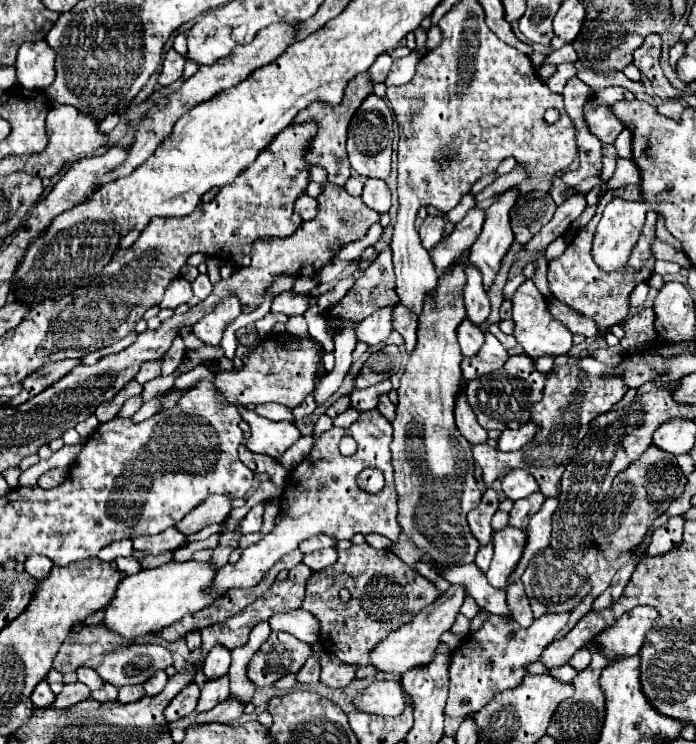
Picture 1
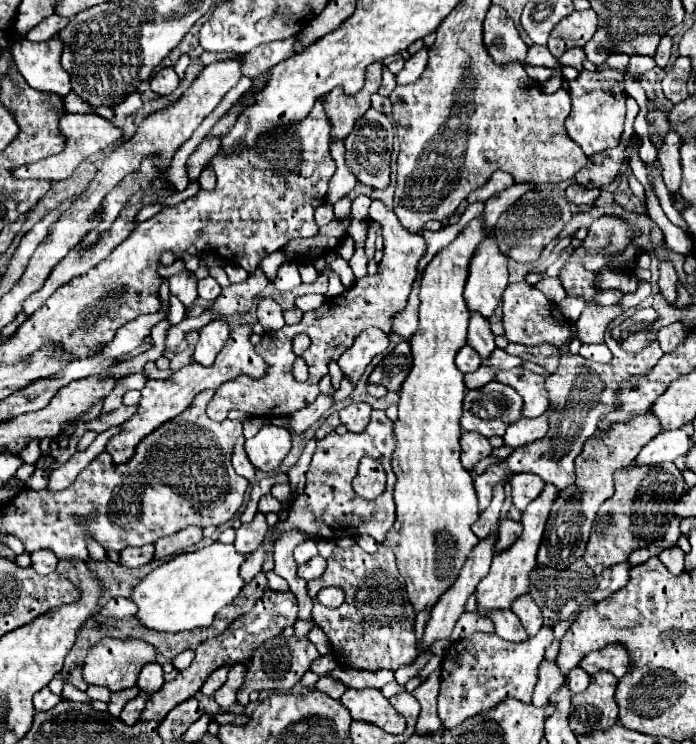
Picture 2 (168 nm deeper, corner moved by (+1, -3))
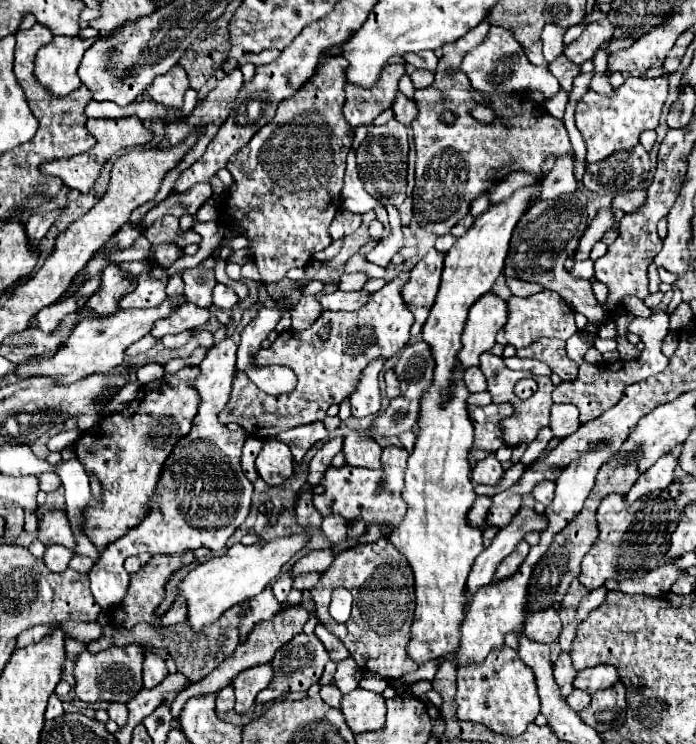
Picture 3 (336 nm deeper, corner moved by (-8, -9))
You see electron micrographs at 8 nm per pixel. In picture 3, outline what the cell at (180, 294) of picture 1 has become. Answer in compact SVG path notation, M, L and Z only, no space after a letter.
M187 269L183 273L183 281L185 281L185 297L195 303L197 307L211 307L211 291L217 285L215 273L207 271L207 269Z

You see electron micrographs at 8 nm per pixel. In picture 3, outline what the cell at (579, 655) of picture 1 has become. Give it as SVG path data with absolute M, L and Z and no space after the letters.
M575 689L569 697L567 697L567 703L571 709L575 709L577 713L583 711L589 703L591 703L591 695L587 691L581 691L581 689Z

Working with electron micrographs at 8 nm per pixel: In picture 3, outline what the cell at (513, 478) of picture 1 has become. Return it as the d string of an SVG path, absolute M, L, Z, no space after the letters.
M545 480L535 486L531 493L533 493L533 499L535 499L535 501L539 501L539 503L543 503L543 505L550 505L554 498L554 491L555 482Z

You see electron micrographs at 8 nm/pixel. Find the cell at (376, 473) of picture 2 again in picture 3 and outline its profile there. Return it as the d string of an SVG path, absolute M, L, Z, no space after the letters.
M359 429L349 431L349 435L343 441L345 461L355 467L367 467L367 469L381 469L381 447L375 439L369 435L363 437Z

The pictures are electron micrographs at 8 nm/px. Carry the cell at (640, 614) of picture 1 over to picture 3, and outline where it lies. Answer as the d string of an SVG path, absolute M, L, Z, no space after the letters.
M597 665L591 669L583 669L575 677L575 687L587 693L595 693L599 689L607 689L619 681L619 673L613 665Z

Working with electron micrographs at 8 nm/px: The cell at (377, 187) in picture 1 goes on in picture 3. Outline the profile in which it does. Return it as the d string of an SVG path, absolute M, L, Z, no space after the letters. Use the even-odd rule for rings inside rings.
M399 271L383 289L373 293L369 301L357 311L323 311L321 317L305 331L283 331L271 343L269 349L261 349L257 355L257 365L287 365L297 375L297 387L285 395L267 395L239 373L233 379L231 399L219 413L223 425L237 423L249 435L255 437L275 437L297 425L323 421L329 405L341 403L351 395L359 373L363 367L375 359L389 359L399 349L409 343L409 329L413 325L413 315L407 309L401 289L409 281L411 271ZM383 315L383 317L381 317ZM329 327L329 337L321 339L319 329ZM337 327L337 329L335 329ZM353 333L353 335L349 335Z

